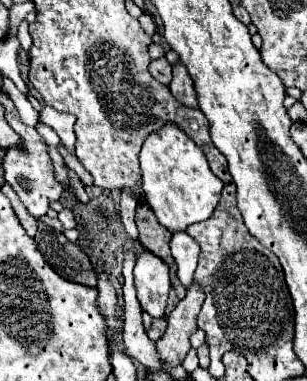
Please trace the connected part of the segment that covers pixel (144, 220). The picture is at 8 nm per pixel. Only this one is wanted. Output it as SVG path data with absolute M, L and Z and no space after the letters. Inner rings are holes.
M141 202L137 206L137 214L135 214L135 222L137 222L137 228L139 228L139 244L155 254L157 258L161 258L171 270L175 268L175 260L169 252L169 240L171 240L171 232L167 228L163 228L155 214L151 212L151 208L147 206L147 202Z

